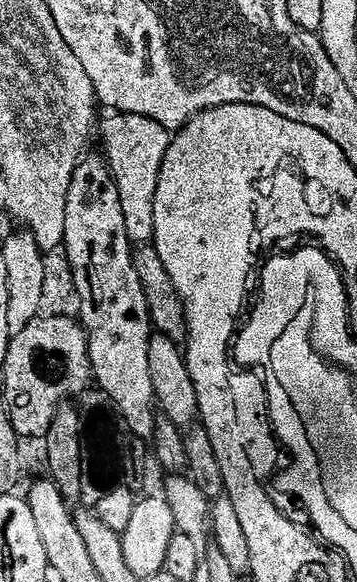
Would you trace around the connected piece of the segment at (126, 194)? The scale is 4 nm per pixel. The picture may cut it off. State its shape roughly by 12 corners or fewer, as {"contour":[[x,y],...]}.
{"contour":[[113,114],[105,156],[134,245],[153,238],[153,199],[171,132]]}

